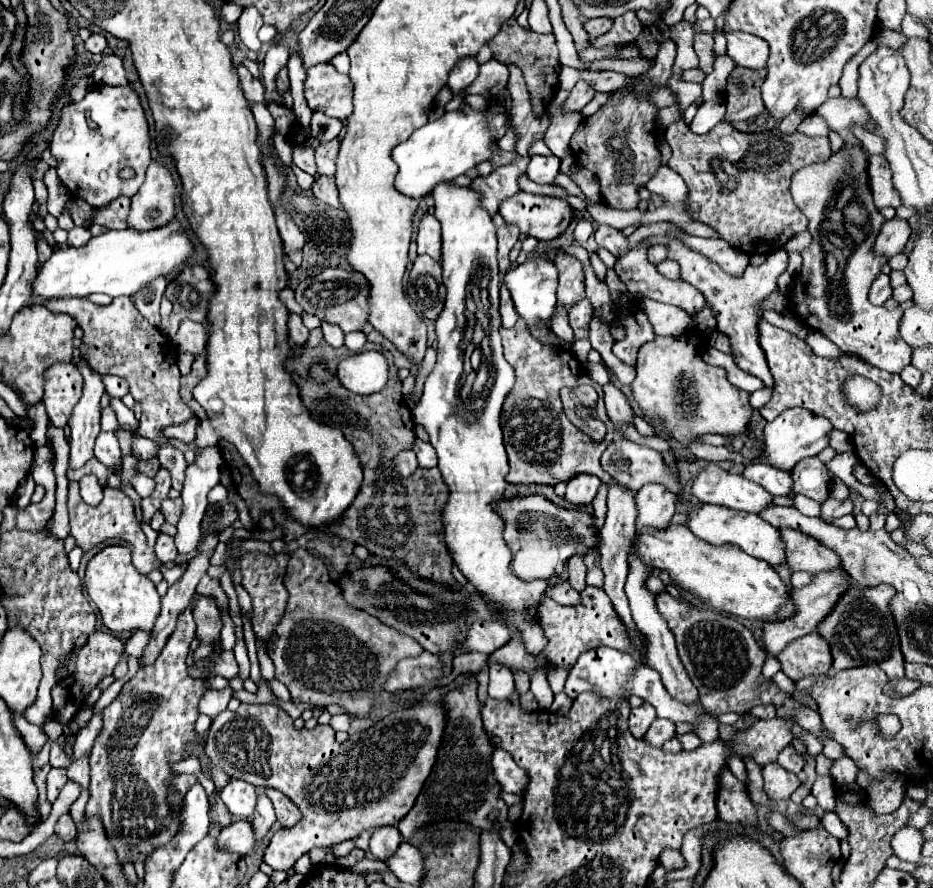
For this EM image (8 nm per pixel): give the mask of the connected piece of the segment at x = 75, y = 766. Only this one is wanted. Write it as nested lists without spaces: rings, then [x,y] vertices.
[[[88,758],[76,760],[76,762],[72,762],[72,764],[68,766],[68,778],[70,778],[72,782],[80,784],[80,788],[82,788],[82,790],[86,790],[86,788],[88,788],[88,784],[90,784],[88,770],[90,770],[90,768],[88,768]]]

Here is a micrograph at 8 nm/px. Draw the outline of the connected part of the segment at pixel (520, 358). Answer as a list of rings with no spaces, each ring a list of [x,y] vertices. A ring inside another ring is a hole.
[[[520,320],[520,324],[516,324],[510,330],[500,328],[500,336],[504,356],[516,370],[516,386],[508,394],[502,412],[502,432],[510,462],[510,472],[506,480],[514,484],[534,482],[554,486],[560,480],[570,480],[572,476],[584,472],[594,474],[602,482],[612,486],[614,480],[608,480],[608,472],[600,468],[600,456],[608,442],[594,442],[590,436],[578,430],[566,418],[558,396],[560,388],[564,386],[590,384],[596,388],[598,384],[586,374],[586,370],[570,350],[542,344],[536,338],[532,338],[524,320]]]

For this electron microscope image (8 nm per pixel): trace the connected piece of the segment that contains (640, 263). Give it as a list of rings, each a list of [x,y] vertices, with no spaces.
[[[642,240],[642,242],[638,242],[638,244],[628,252],[628,256],[618,258],[618,262],[616,262],[616,266],[614,266],[618,278],[626,284],[628,292],[630,292],[634,298],[652,298],[652,300],[658,300],[658,302],[666,302],[666,304],[680,306],[680,308],[684,308],[684,310],[686,310],[688,314],[692,314],[692,316],[694,316],[696,312],[700,312],[702,306],[704,306],[704,294],[702,294],[700,290],[696,290],[692,284],[688,284],[688,282],[676,282],[676,280],[664,278],[664,276],[658,272],[656,264],[652,264],[652,262],[648,260],[648,250],[650,250],[650,246],[646,244],[646,240]]]

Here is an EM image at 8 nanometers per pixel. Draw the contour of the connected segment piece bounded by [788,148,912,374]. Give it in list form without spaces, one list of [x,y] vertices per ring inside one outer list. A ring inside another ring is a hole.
[[[842,148],[840,152],[832,154],[828,162],[824,164],[812,164],[806,166],[802,170],[798,170],[792,178],[792,198],[796,202],[798,208],[802,208],[802,212],[808,216],[810,224],[808,230],[812,234],[812,244],[810,248],[806,248],[802,252],[804,258],[804,266],[802,272],[794,278],[794,288],[790,294],[790,306],[792,312],[804,320],[804,324],[808,324],[814,330],[820,330],[826,338],[830,338],[842,352],[846,354],[856,354],[860,358],[864,358],[866,362],[870,362],[876,368],[882,368],[886,372],[894,372],[898,374],[904,366],[910,364],[910,356],[912,356],[912,346],[906,344],[902,340],[902,336],[898,334],[898,322],[902,318],[902,310],[886,310],[882,306],[874,306],[868,302],[868,290],[872,280],[880,274],[880,268],[886,260],[874,258],[872,256],[872,244],[882,228],[882,224],[886,222],[886,218],[878,212],[878,208],[872,202],[872,194],[868,192],[868,180],[864,176],[864,168],[866,168],[866,152],[862,148]],[[838,220],[844,220],[844,244],[838,248],[836,244],[832,244],[832,248],[836,250],[836,260],[840,266],[844,266],[842,274],[830,274],[828,272],[828,264],[826,264],[826,244],[824,244],[824,234],[832,234],[832,242],[834,240],[842,240],[842,226],[838,224]]]

